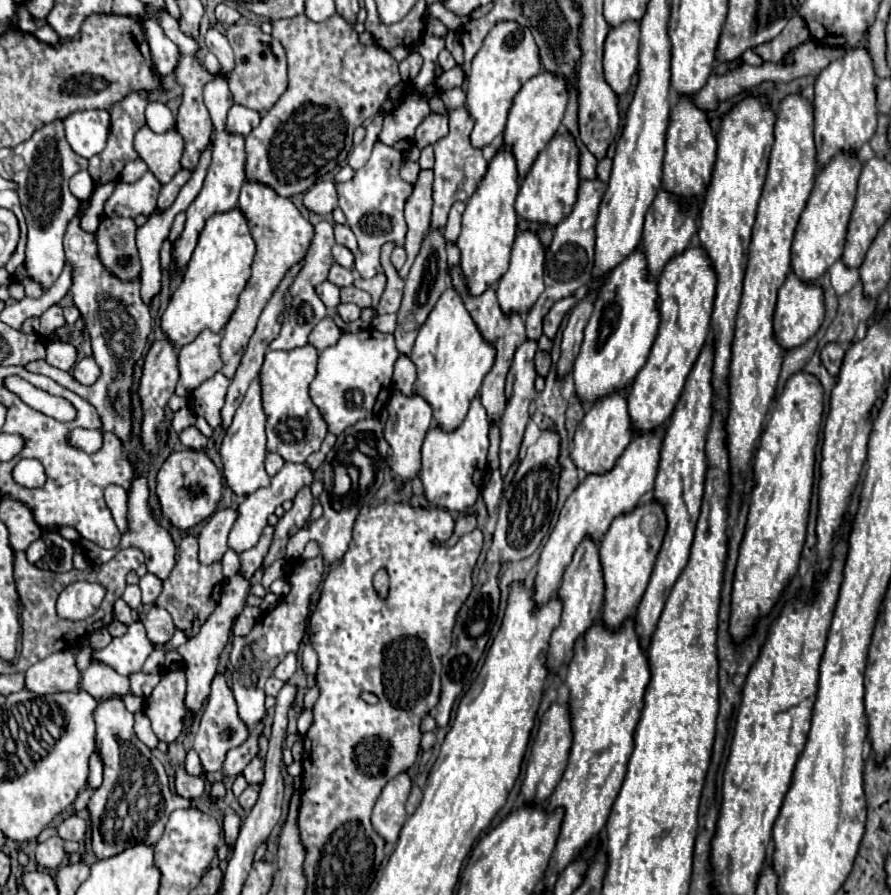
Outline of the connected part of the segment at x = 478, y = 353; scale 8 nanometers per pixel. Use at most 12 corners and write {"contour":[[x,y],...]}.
{"contour":[[449,286],[411,350],[433,422],[465,420],[495,348]]}

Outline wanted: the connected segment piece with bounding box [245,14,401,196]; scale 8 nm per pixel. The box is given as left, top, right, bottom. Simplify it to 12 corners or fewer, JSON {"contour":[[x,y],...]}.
{"contour":[[339,14],[275,20],[289,86],[245,138],[279,196],[345,164],[401,80]]}

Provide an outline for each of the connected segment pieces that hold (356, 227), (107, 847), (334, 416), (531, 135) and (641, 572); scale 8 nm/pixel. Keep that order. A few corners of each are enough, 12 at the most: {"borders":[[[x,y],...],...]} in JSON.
{"borders":[[[375,144],[339,206],[359,240],[355,270],[381,272],[379,248],[405,242],[403,154]],[[121,698],[99,700],[93,852],[157,844],[171,794]],[[343,332],[319,354],[309,396],[331,434],[379,416],[393,334]],[[547,72],[517,92],[503,130],[519,178],[561,128],[565,82]],[[657,502],[613,520],[599,544],[601,622],[619,630],[667,530]]]}

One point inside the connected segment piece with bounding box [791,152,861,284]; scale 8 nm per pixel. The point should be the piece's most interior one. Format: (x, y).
(819, 238)

